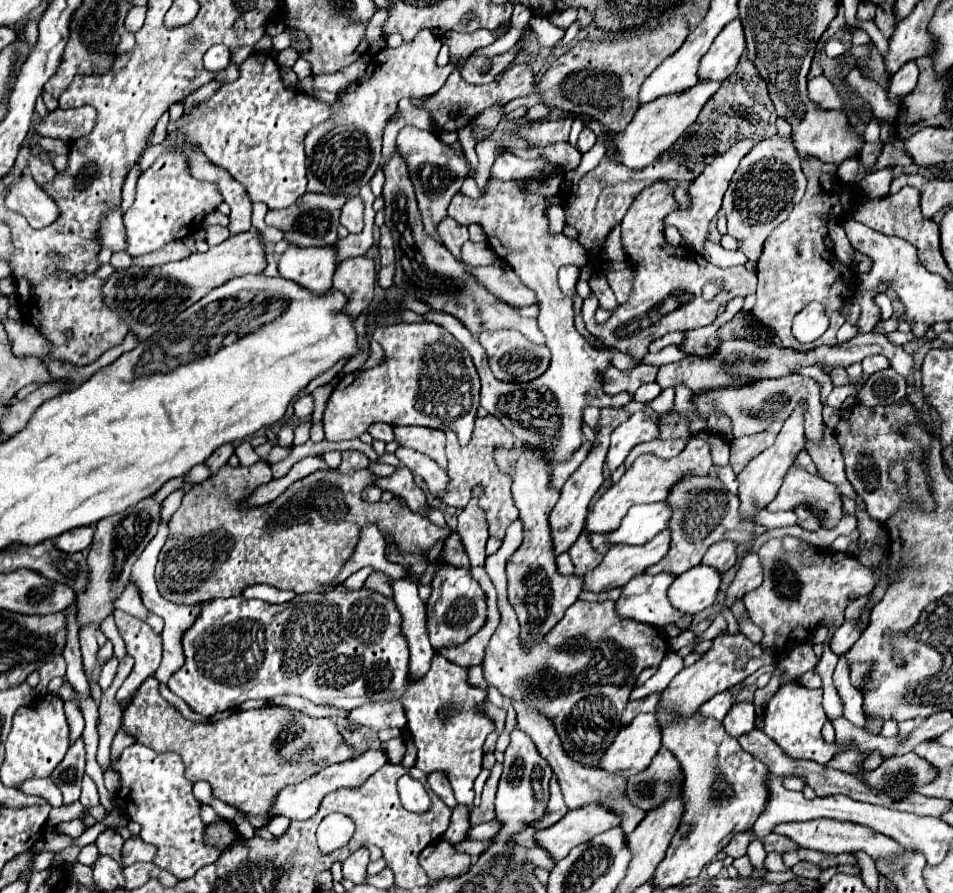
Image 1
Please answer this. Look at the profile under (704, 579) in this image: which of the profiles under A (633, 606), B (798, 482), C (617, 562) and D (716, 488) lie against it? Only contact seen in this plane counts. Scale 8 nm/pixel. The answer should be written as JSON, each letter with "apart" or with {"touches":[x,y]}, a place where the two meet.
{"A":{"touches":[669,599]},"B":"apart","C":"apart","D":{"touches":[688,570]}}

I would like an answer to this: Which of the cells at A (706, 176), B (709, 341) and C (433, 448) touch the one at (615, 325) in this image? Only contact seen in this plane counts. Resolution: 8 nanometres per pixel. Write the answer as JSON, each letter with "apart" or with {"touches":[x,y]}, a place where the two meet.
{"A":{"touches":[690,249]},"B":{"touches":[700,326]},"C":"apart"}

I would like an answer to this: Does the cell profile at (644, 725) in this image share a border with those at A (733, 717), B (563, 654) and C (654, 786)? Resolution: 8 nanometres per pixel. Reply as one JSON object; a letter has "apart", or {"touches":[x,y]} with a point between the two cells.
{"A":"apart","B":{"touches":[607,747]},"C":{"touches":[648,764]}}

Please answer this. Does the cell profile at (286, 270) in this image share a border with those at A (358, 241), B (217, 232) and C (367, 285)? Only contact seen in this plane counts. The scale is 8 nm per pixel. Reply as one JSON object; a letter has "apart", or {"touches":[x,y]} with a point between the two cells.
{"A":{"touches":[335,255]},"B":"apart","C":{"touches":[332,276]}}

